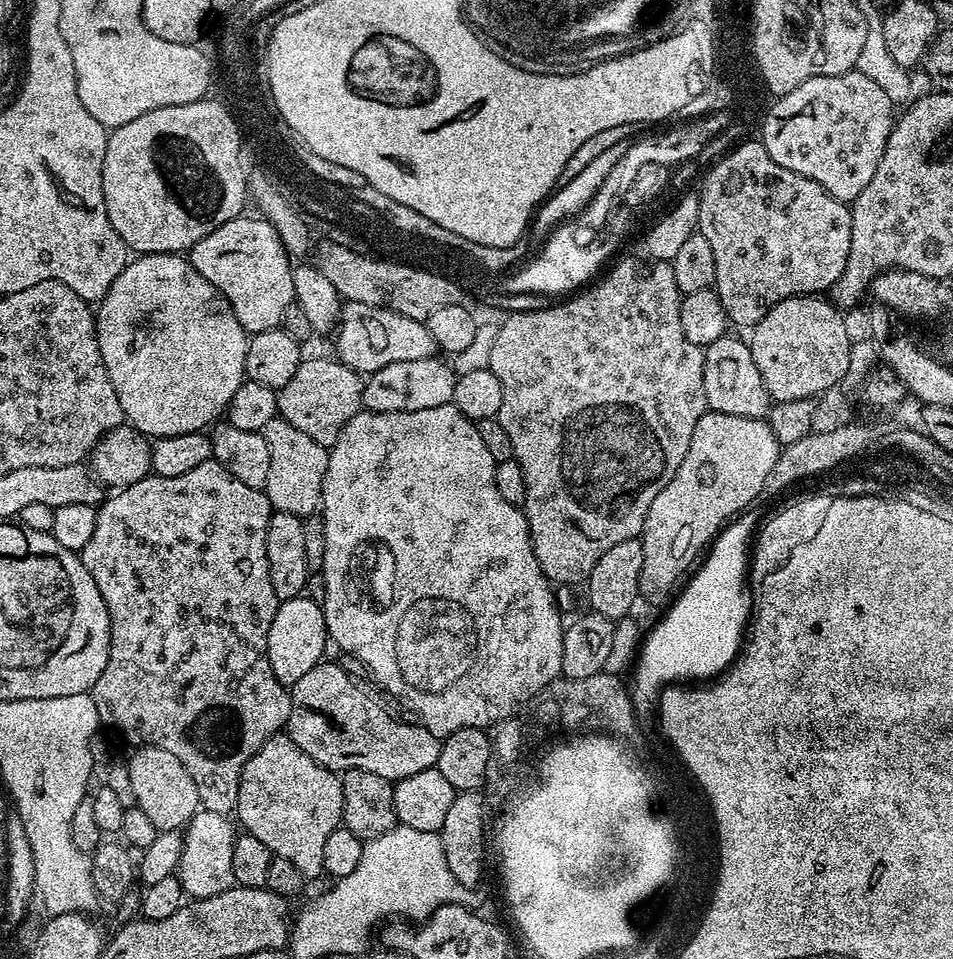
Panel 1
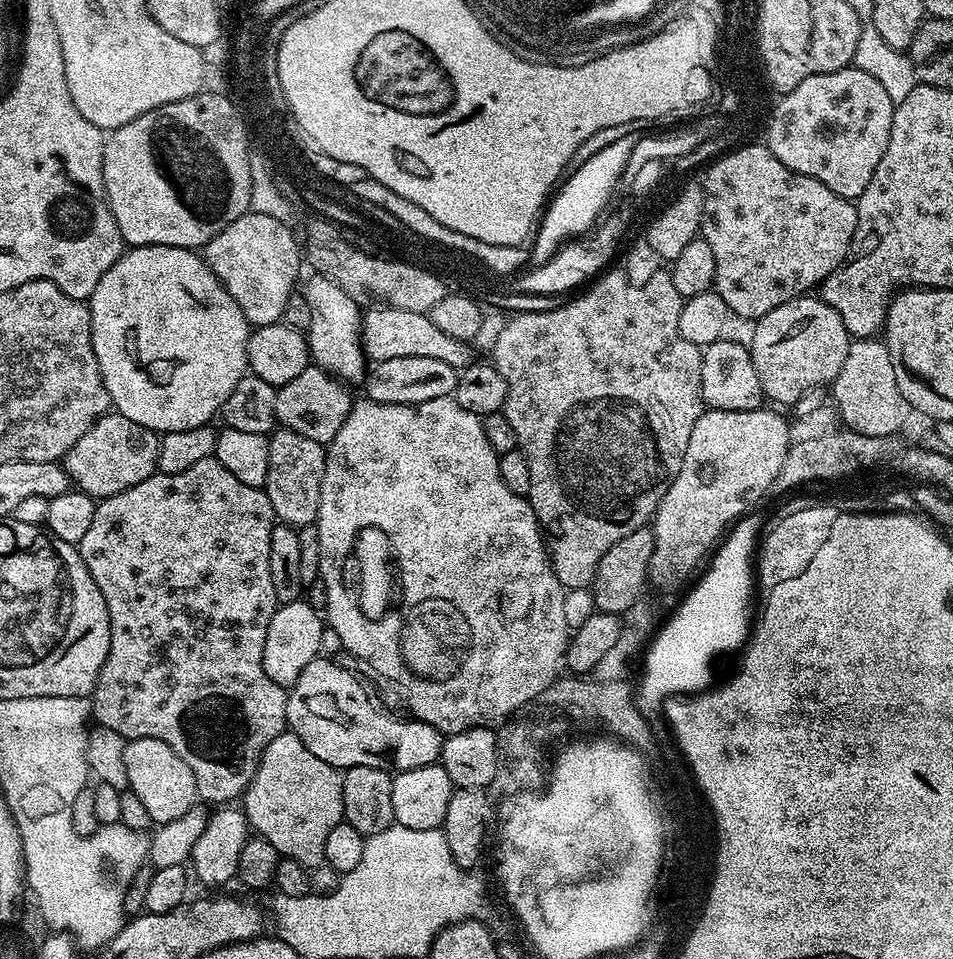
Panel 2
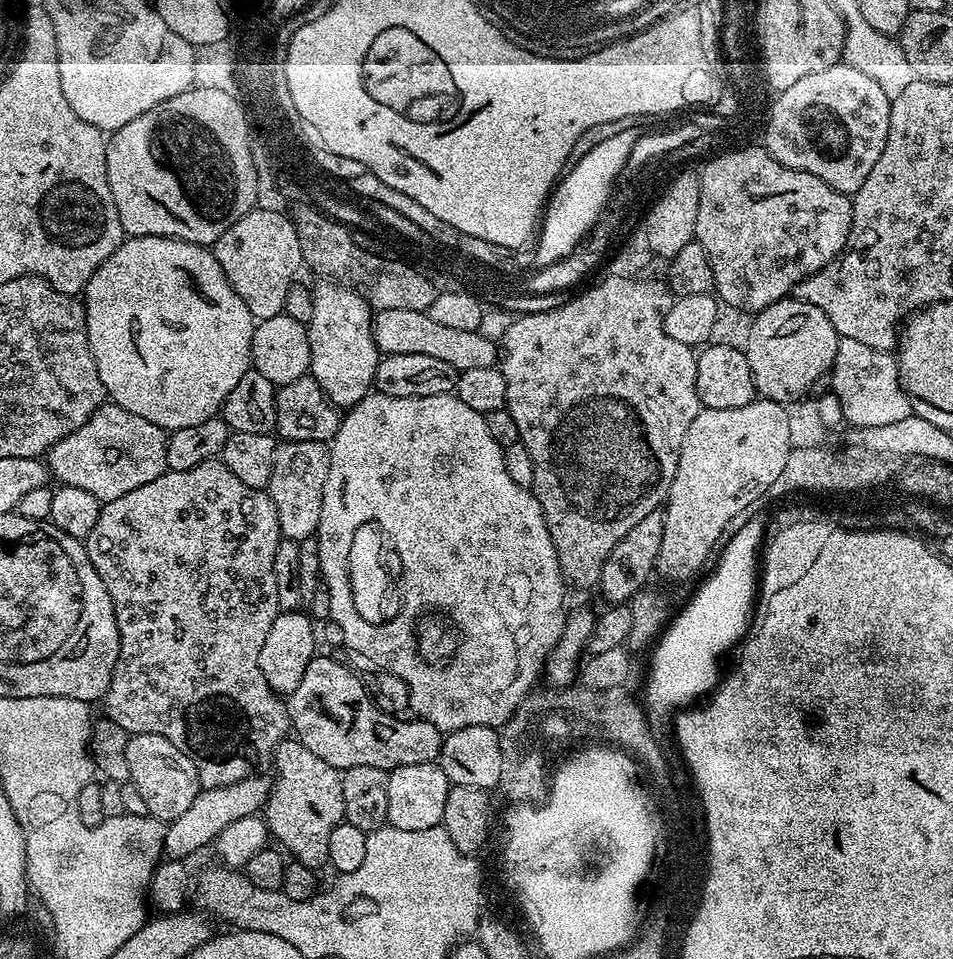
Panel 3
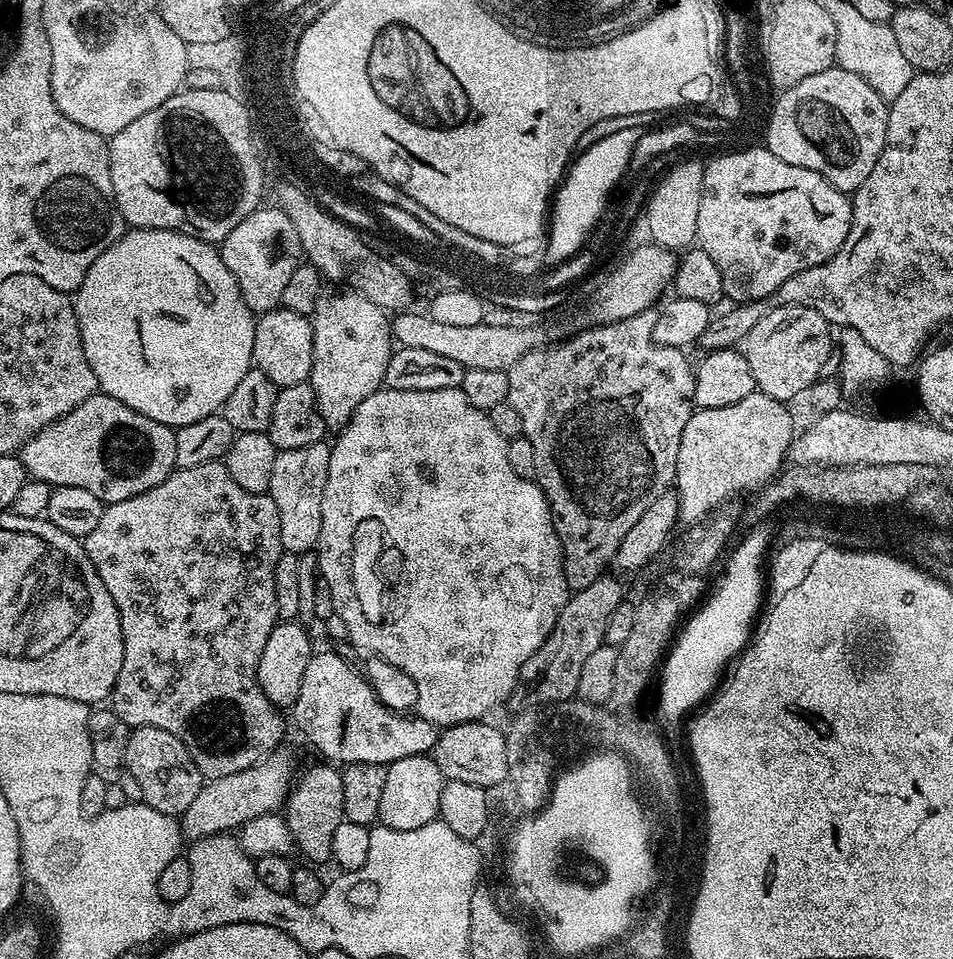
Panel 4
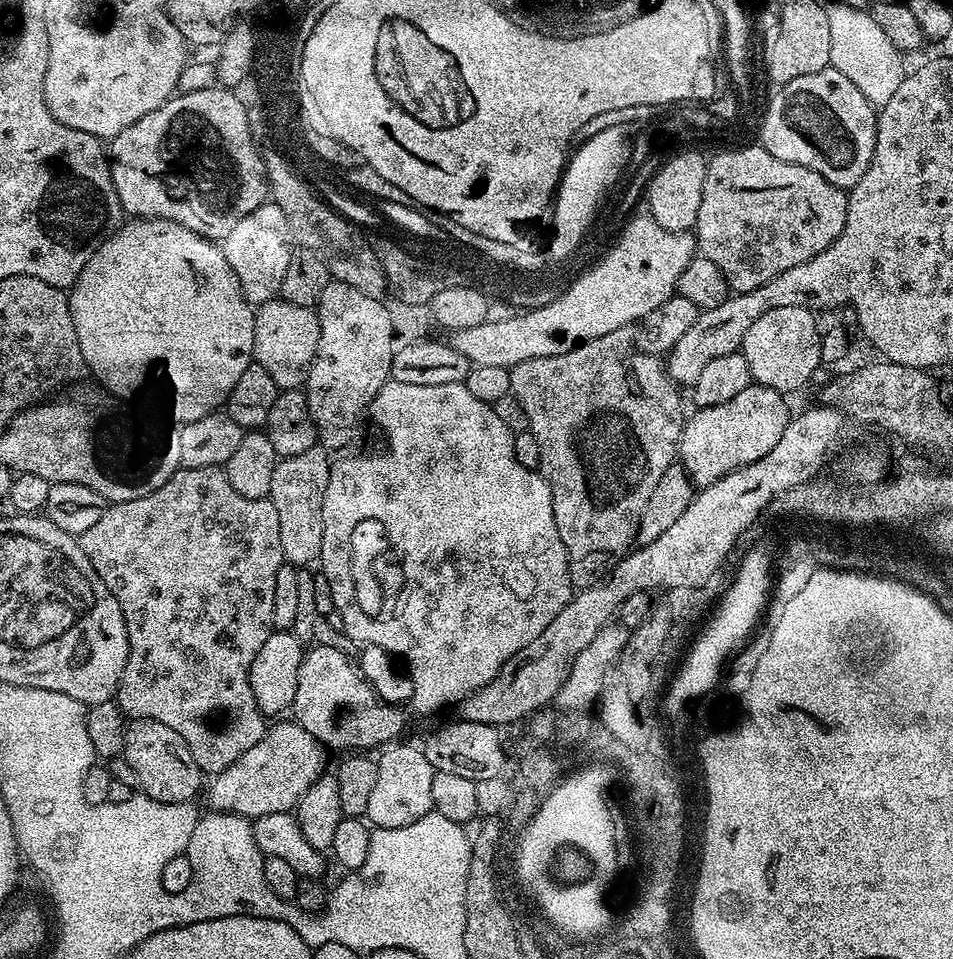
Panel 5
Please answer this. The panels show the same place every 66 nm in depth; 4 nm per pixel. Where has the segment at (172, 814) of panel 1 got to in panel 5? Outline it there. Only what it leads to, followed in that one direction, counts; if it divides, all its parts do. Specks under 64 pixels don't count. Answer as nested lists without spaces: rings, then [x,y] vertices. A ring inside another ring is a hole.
[[[150,718],[129,719],[124,729],[122,758],[130,770],[134,770],[134,778],[143,795],[167,804],[186,804],[195,801],[199,792],[201,795],[202,773],[198,762],[194,762],[190,746],[182,742],[182,734],[170,730],[170,726],[162,722],[154,722]]]

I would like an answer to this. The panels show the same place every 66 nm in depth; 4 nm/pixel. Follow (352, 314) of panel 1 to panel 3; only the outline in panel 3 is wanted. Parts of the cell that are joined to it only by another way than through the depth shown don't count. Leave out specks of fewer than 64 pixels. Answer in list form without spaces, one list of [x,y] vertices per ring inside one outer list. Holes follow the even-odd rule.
[[[379,310],[375,313],[372,333],[381,353],[390,354],[427,354],[442,362],[450,362],[457,373],[475,370],[478,366],[497,367],[498,344],[482,333],[470,330],[453,330],[434,322],[427,312],[418,310]]]

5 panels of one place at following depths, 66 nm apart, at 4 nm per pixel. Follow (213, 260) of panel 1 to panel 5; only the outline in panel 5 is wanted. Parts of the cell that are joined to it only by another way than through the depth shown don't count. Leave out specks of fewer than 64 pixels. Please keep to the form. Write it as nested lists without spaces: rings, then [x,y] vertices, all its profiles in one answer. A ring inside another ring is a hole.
[[[265,202],[258,206],[246,218],[242,218],[230,229],[230,234],[222,242],[226,262],[230,262],[230,270],[238,278],[249,304],[259,306],[268,300],[280,296],[282,278],[286,278],[286,270],[290,270],[292,254],[298,244],[286,214],[282,214],[282,206]]]

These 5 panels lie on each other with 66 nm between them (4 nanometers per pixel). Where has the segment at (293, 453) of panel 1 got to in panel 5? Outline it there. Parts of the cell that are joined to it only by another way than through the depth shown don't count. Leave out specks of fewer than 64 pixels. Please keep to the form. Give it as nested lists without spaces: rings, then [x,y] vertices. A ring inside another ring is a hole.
[[[317,446],[304,451],[303,454],[294,454],[293,456],[277,459],[276,465],[274,466],[274,478],[270,481],[270,499],[274,510],[278,510],[278,534],[282,538],[282,554],[287,563],[297,566],[308,566],[311,560],[313,563],[320,559],[320,551],[322,550],[322,498],[326,498],[326,482],[330,482],[330,470],[333,466],[333,461],[331,459],[328,460],[328,456],[330,456],[329,449],[323,446]]]

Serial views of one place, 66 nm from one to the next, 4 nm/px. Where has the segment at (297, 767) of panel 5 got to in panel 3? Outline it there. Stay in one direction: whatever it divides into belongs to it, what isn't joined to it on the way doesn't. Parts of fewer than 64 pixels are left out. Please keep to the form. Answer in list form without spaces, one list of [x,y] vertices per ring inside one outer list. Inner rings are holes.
[[[253,774],[242,782],[234,782],[230,786],[206,788],[200,791],[194,803],[178,818],[174,818],[164,830],[164,856],[169,860],[187,861],[188,856],[195,854],[215,841],[216,836],[238,818],[257,815],[268,801],[269,777]]]

